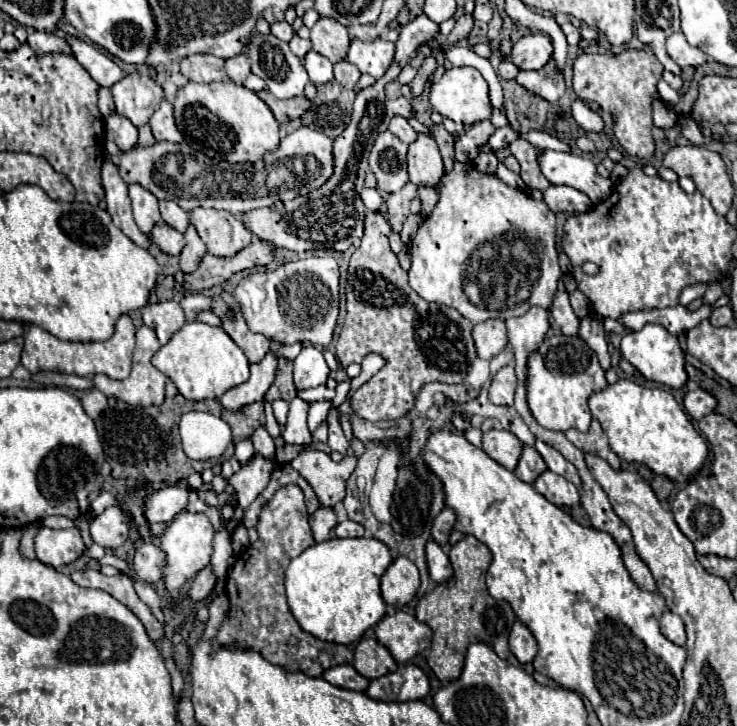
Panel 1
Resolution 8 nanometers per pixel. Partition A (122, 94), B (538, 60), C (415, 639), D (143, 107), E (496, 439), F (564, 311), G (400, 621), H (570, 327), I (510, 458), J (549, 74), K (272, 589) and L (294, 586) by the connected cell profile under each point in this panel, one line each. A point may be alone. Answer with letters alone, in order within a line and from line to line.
A D
B
C G
E I
F H
J
K
L

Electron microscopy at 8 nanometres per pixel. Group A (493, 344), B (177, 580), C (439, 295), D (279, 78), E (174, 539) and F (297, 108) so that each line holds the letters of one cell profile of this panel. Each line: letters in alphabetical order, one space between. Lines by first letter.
A
B E
C
D
F

